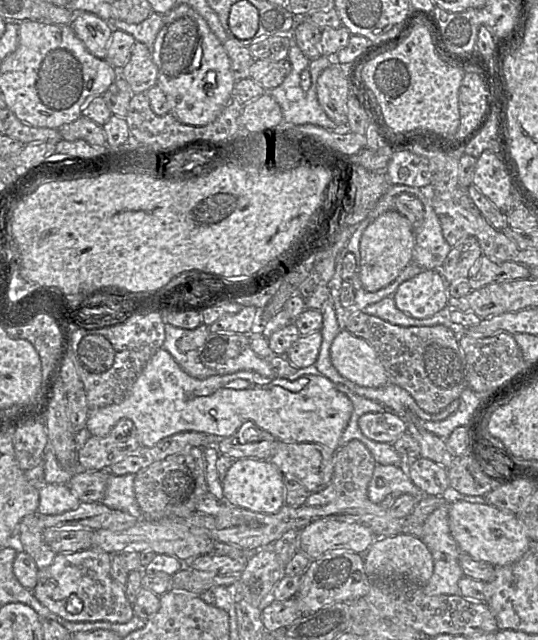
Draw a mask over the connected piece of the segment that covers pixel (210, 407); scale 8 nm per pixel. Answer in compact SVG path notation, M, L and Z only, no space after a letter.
M161 347L122 402L90 410L86 429L91 436L104 437L120 419L128 418L135 426L141 447L152 447L166 437L185 431L226 438L243 424L251 423L279 441L318 443L335 452L352 412L349 397L322 374L308 374L291 381L239 371L197 379L188 375Z

